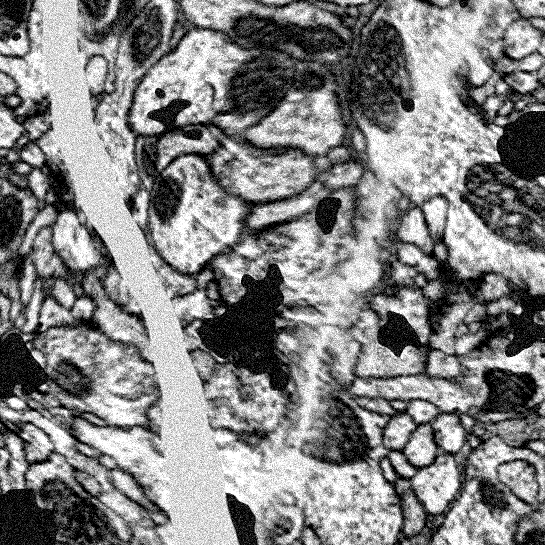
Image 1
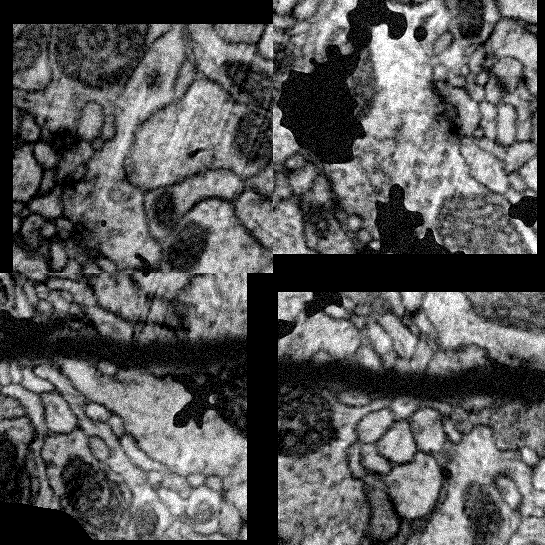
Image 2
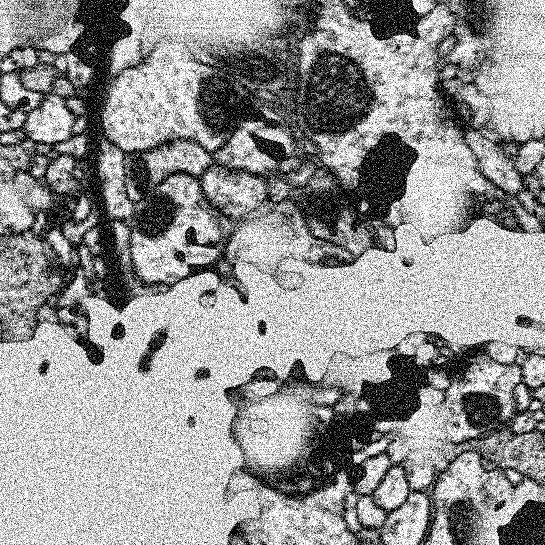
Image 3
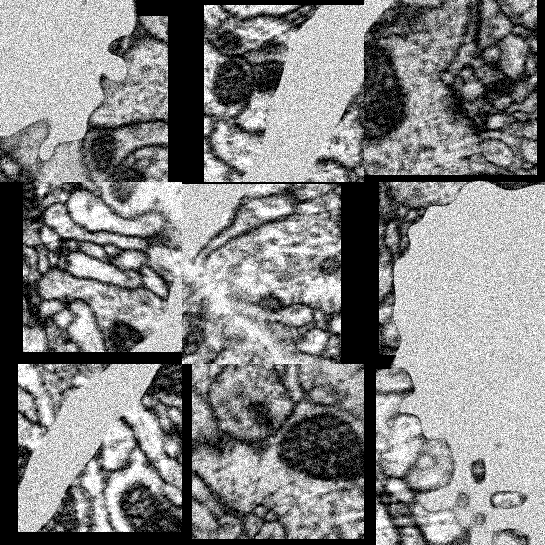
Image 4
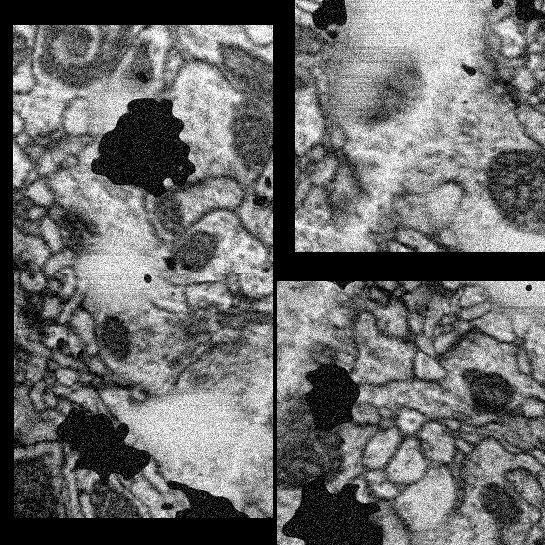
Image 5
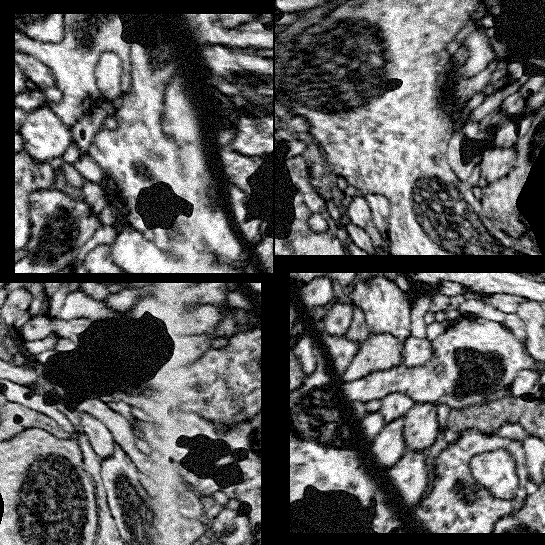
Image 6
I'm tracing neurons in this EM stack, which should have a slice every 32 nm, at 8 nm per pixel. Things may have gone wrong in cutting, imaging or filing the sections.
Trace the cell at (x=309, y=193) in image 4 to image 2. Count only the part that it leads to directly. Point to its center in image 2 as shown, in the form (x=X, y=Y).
(x=301, y=181)

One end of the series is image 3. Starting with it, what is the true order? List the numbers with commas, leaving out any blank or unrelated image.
3, 2, 5, 1, 6, 4

